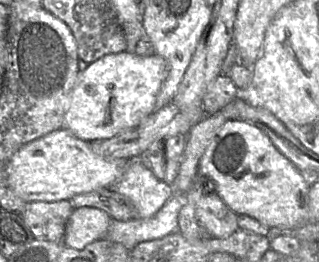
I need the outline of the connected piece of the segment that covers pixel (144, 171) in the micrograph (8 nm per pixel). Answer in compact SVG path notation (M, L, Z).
M130 158L120 179L111 187L133 205L137 218L154 217L173 197L173 190L158 180L139 158Z

